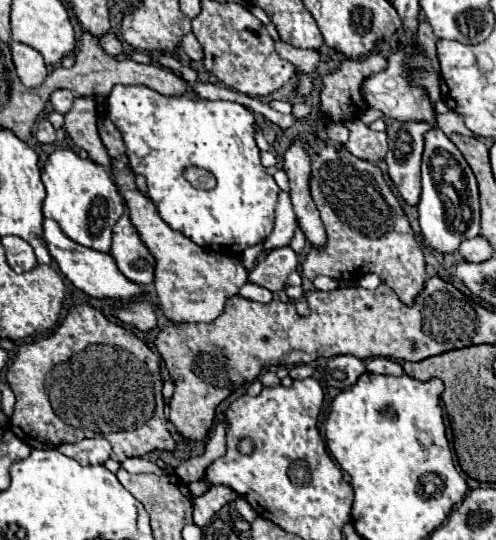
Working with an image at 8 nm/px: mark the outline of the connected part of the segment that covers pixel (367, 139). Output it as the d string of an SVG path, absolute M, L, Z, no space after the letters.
M352 120L352 122L346 122L344 126L350 130L350 140L346 148L354 156L370 162L384 160L384 154L388 152L386 132L374 132L362 120Z

